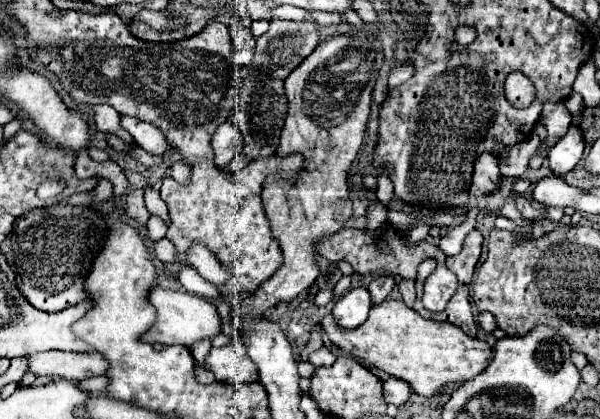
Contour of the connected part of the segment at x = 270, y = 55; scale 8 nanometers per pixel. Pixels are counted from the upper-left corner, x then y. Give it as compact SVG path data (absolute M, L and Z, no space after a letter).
M273 18L269 30L257 38L257 48L255 48L255 60L251 64L251 70L261 70L269 72L277 78L287 78L293 68L297 68L317 46L319 34L317 26L311 22L291 22L291 20L279 20Z

